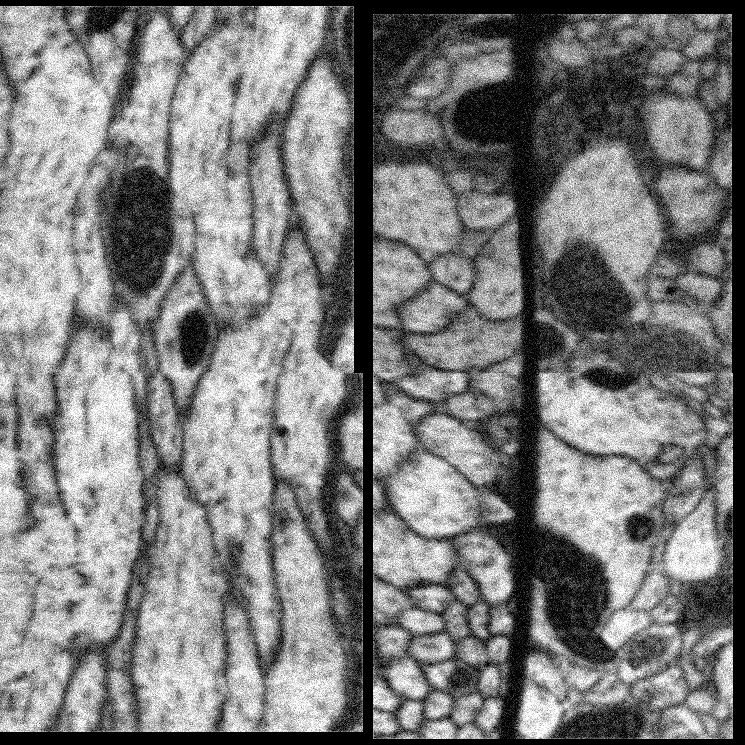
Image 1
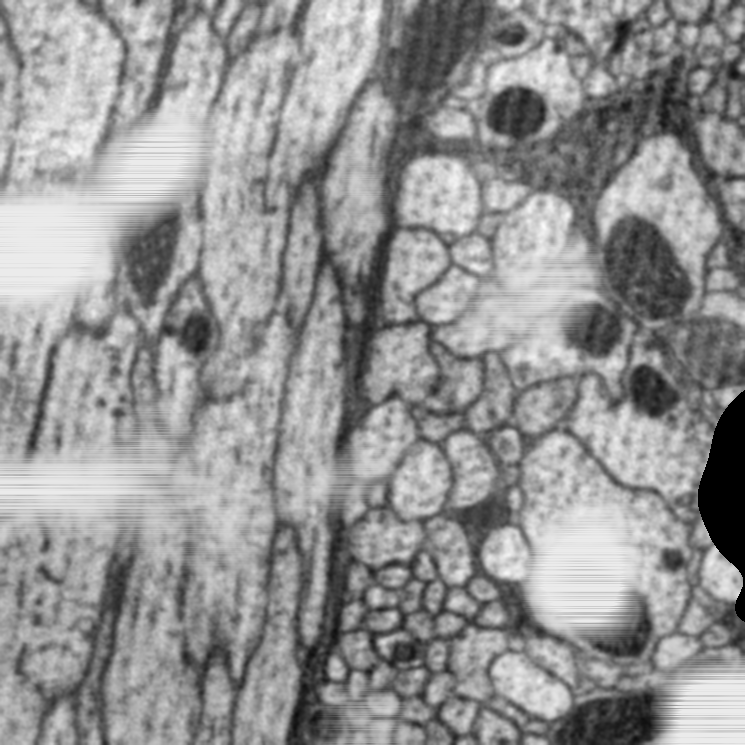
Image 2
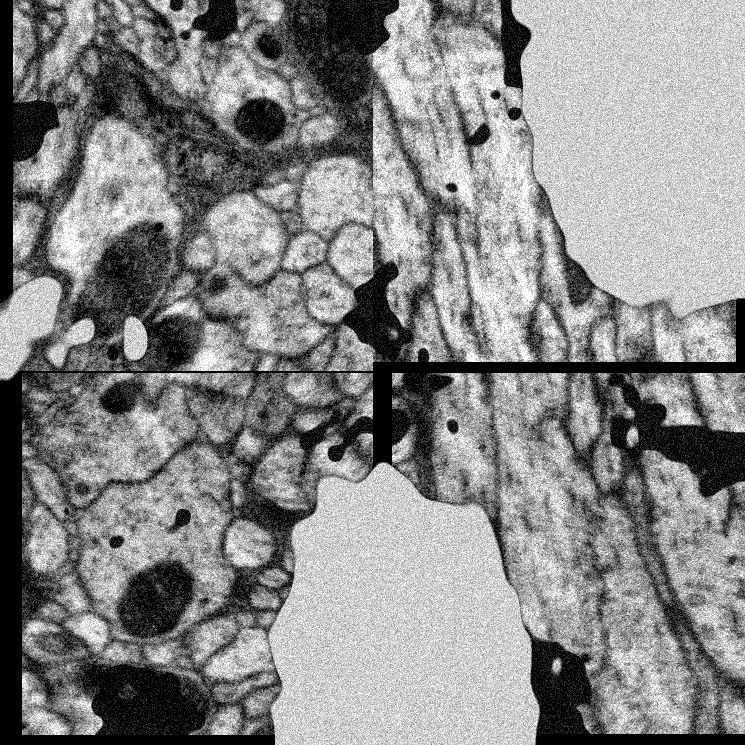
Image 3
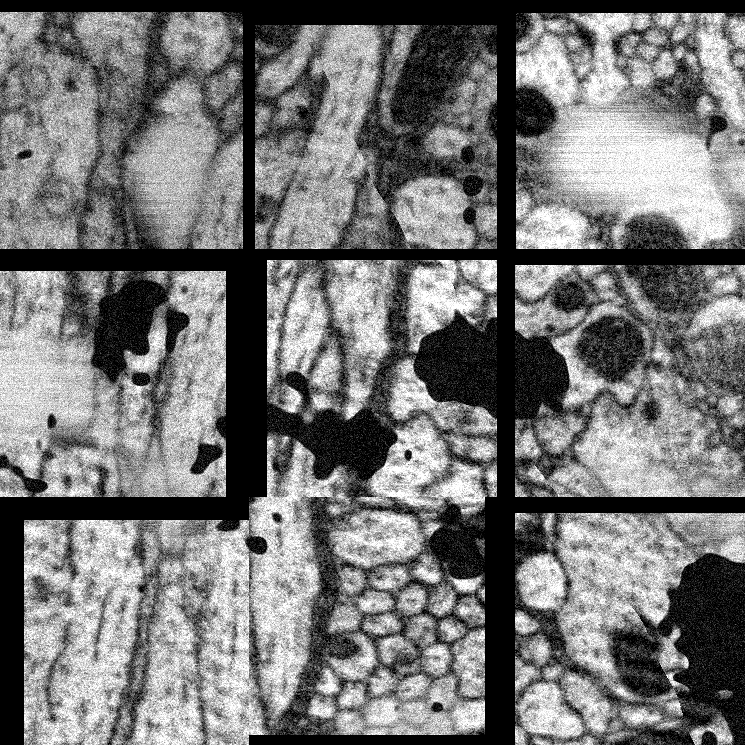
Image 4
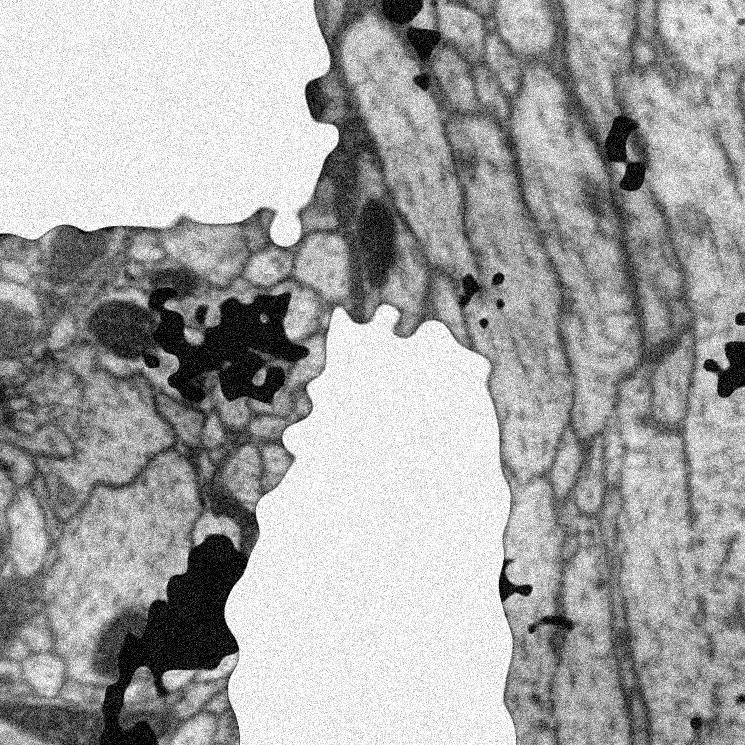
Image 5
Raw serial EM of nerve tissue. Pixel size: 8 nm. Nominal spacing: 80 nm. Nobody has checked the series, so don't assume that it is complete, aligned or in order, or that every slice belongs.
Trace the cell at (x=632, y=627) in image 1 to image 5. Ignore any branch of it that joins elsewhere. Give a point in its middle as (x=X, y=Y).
(x=45, y=674)

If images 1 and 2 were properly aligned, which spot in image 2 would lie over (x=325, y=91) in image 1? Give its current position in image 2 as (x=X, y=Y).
(x=380, y=91)

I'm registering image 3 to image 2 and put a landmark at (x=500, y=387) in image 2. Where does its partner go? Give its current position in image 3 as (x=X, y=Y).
(x=266, y=386)

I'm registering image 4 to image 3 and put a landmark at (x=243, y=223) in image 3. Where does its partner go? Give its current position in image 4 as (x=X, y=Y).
(x=546, y=235)

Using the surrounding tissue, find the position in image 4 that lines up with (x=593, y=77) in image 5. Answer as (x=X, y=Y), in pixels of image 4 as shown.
(x=116, y=95)

